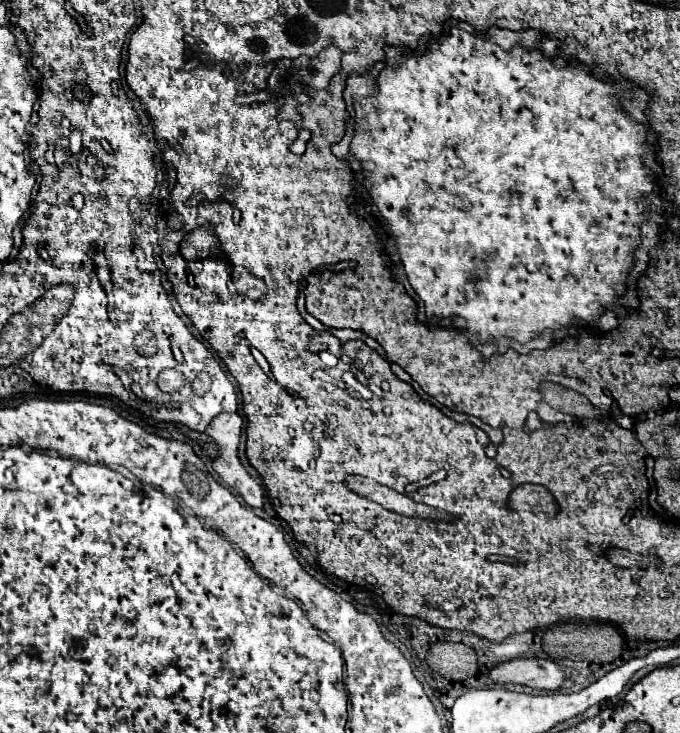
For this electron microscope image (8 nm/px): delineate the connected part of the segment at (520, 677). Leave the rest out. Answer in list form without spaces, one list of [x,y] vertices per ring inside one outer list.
[[[511,659],[489,671],[493,683],[527,685],[539,691],[559,689],[567,677],[553,659]]]

